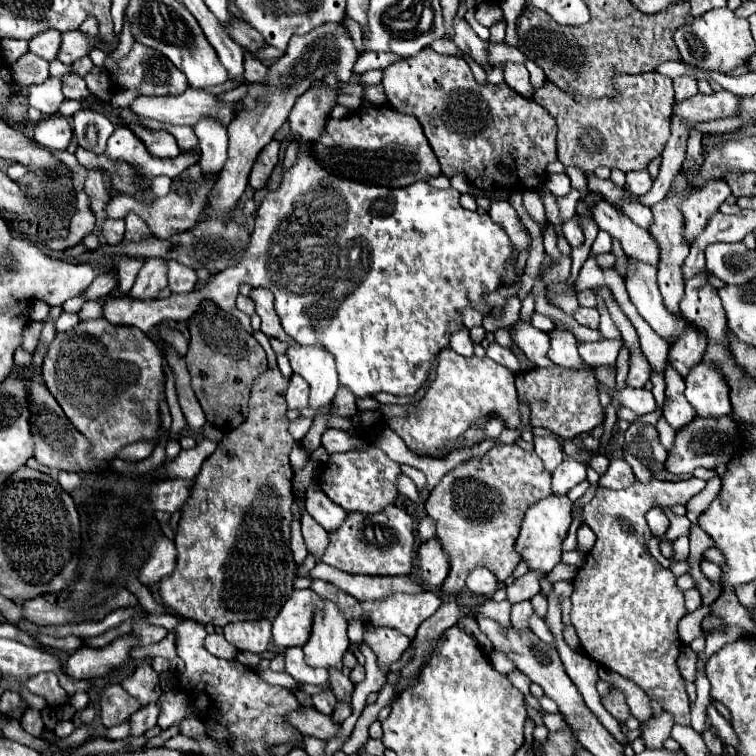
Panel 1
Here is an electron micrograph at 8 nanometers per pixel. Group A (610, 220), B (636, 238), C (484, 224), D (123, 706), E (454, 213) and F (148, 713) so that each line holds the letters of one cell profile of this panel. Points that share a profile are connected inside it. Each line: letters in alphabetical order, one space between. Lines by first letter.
A B
C E
D
F

